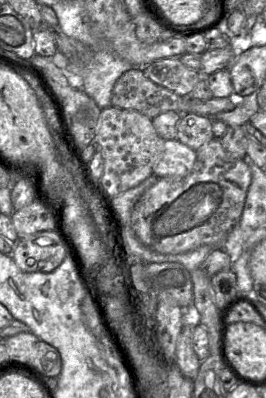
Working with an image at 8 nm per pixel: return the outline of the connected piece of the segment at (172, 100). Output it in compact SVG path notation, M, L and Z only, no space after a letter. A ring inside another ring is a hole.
M133 67L118 78L112 89L111 106L137 111L150 119L167 111L189 114L187 113L187 99L190 96L180 96L163 86L155 84L143 74L141 68Z

